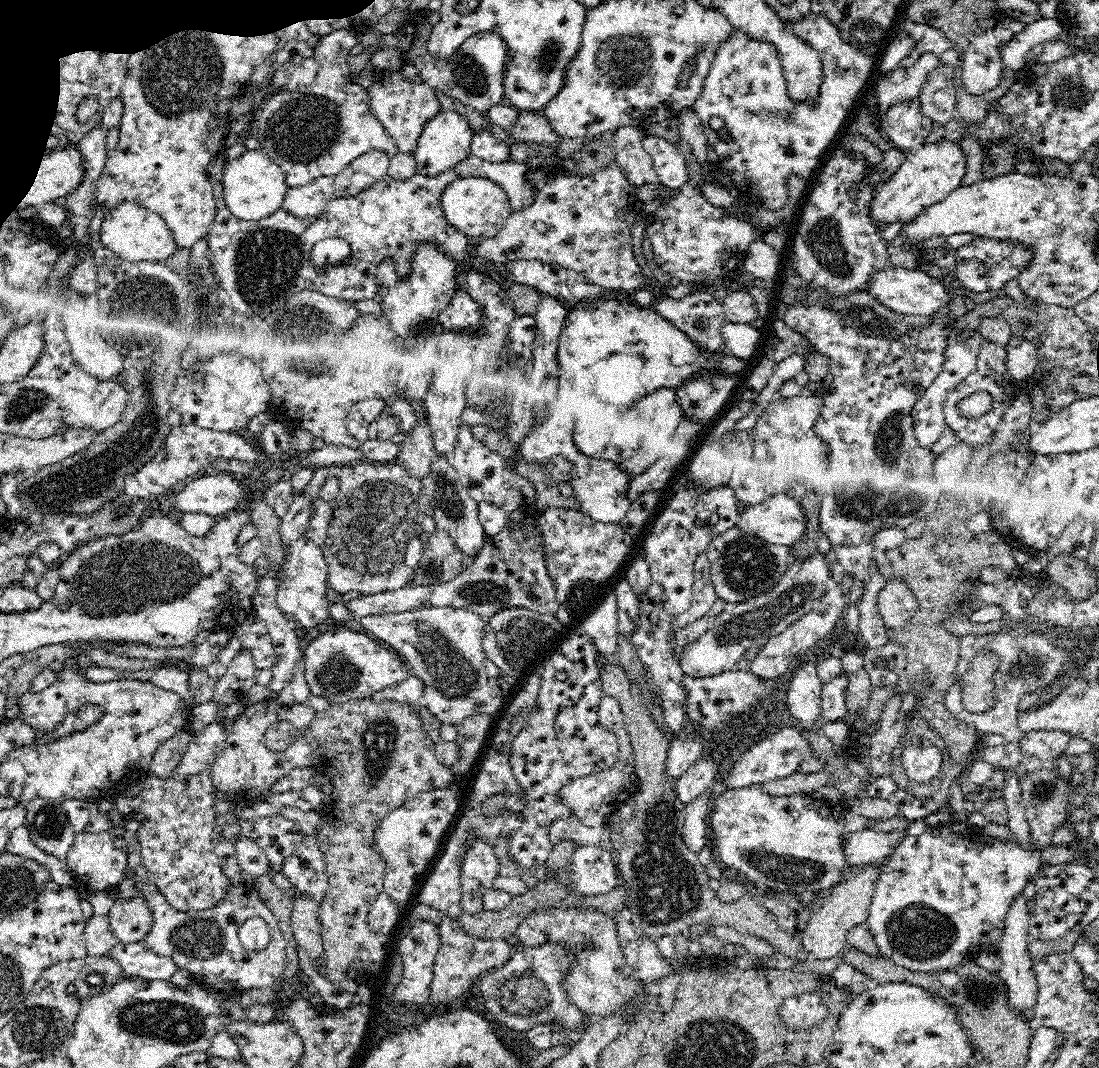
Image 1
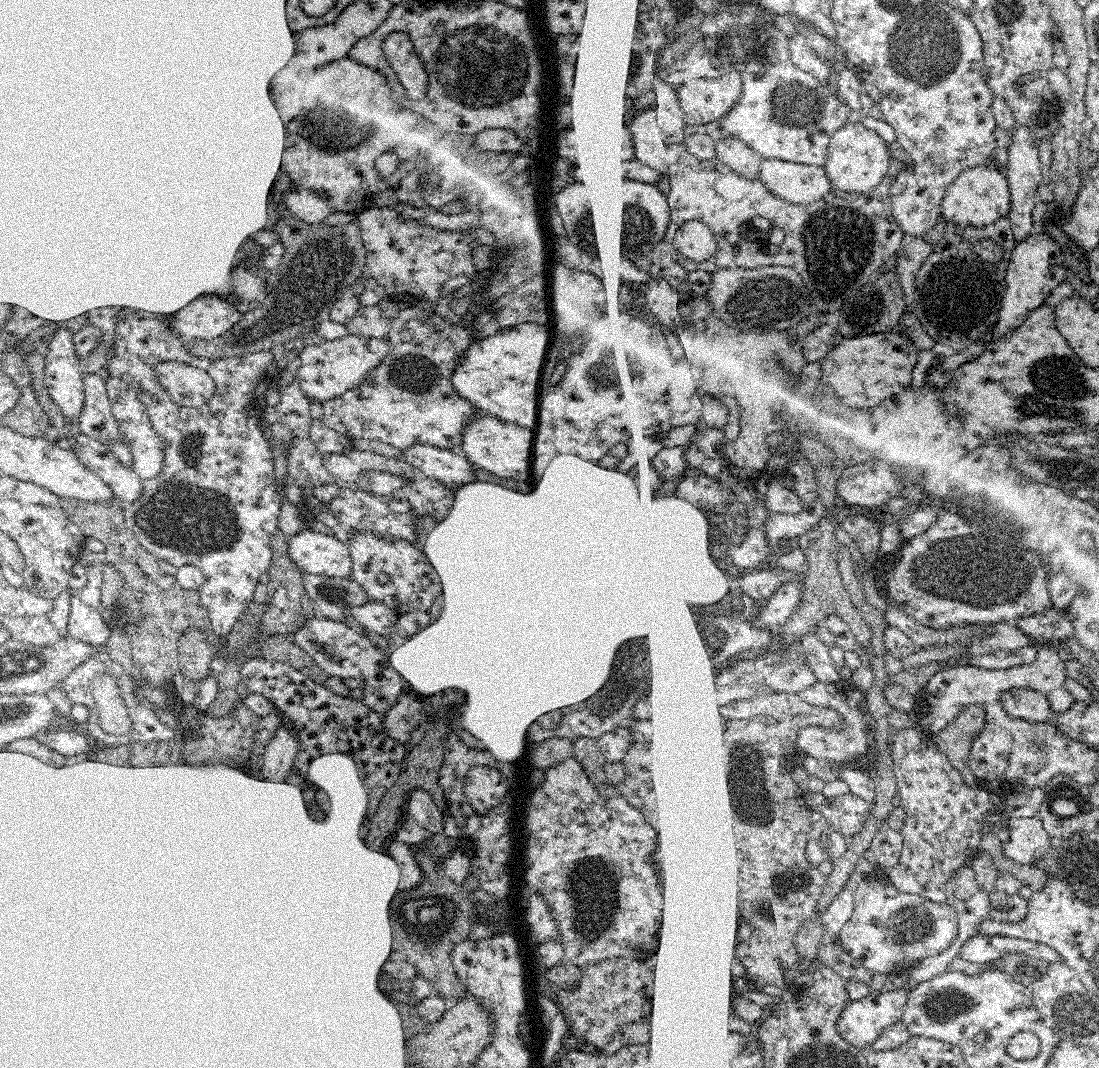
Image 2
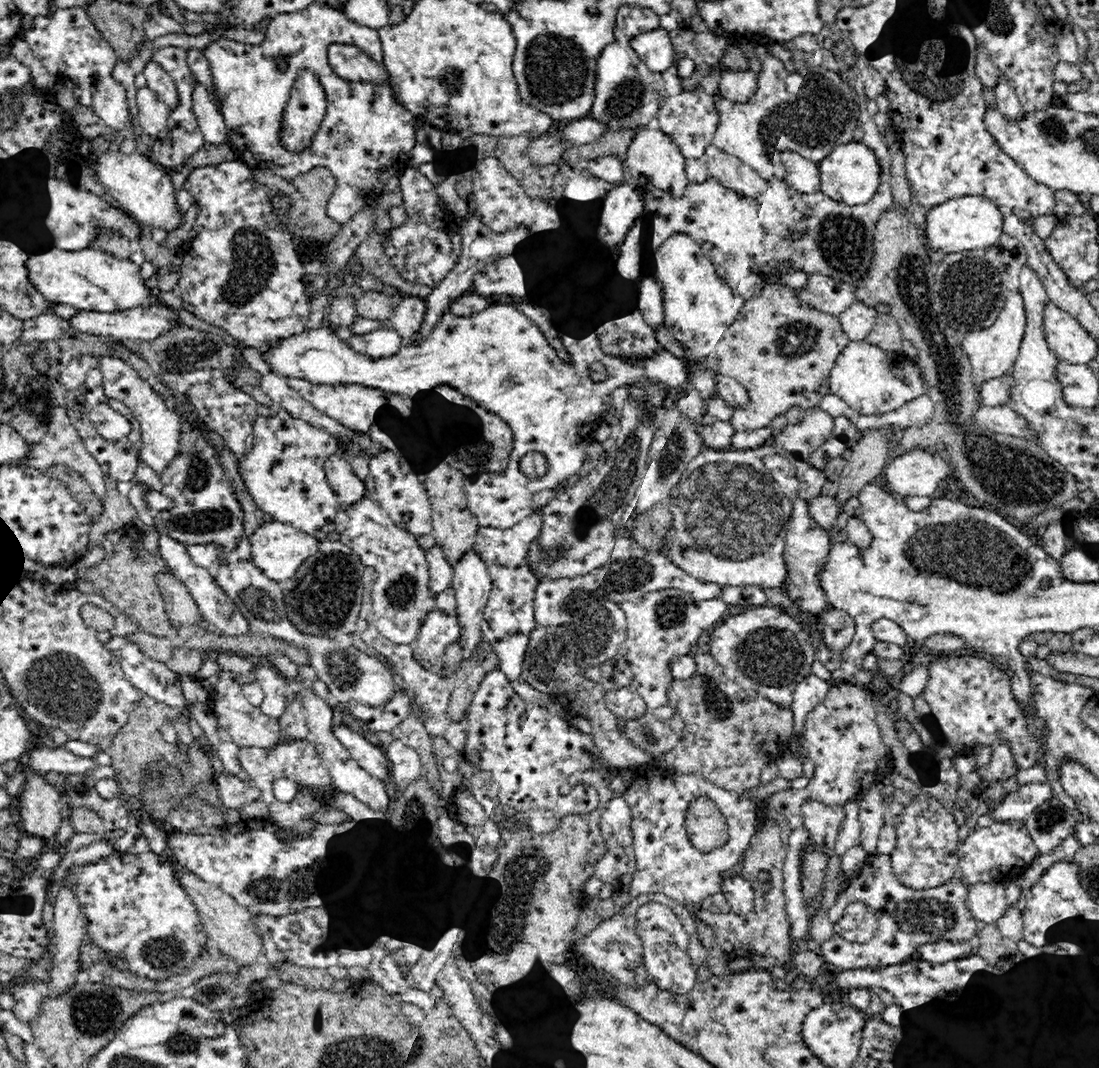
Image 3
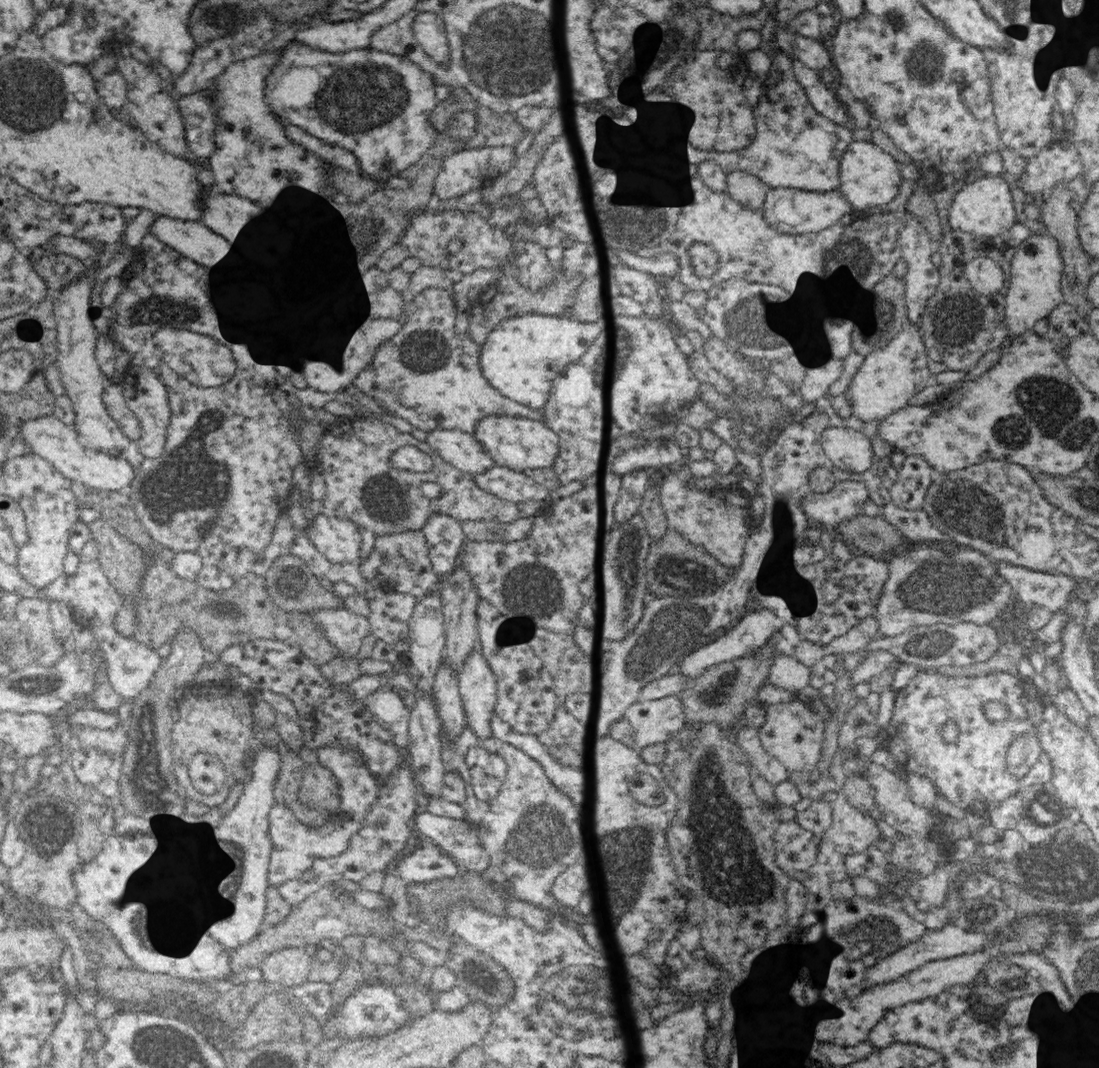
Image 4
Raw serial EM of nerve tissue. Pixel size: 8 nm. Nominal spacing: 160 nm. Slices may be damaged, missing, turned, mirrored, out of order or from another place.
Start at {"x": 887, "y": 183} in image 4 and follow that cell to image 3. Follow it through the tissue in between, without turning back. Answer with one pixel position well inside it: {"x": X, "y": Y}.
{"x": 851, "y": 175}

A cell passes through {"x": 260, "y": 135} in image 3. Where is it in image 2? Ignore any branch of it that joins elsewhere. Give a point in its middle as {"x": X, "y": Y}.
{"x": 327, "y": 136}

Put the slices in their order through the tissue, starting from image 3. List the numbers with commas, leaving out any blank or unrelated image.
3, 1, 2, 4

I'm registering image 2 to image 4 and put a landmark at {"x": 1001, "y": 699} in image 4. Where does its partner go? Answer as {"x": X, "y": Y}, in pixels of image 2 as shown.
{"x": 1023, "y": 687}

